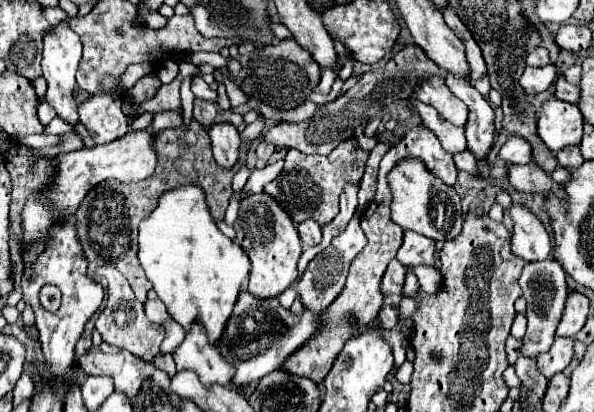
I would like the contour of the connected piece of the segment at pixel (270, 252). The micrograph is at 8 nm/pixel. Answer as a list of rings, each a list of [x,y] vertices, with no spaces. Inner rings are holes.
[[[265,193],[249,195],[241,201],[239,217],[233,223],[233,229],[237,233],[235,243],[243,247],[251,261],[251,277],[249,277],[249,293],[257,299],[271,299],[289,289],[299,273],[297,273],[297,261],[303,251],[299,233],[295,229],[295,223],[289,219],[289,215]]]

